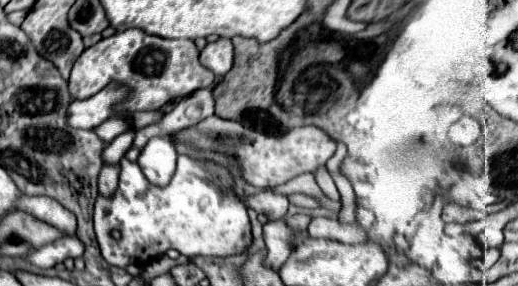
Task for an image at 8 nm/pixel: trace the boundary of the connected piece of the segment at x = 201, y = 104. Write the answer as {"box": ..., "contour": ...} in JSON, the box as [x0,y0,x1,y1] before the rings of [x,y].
{"box":[132,89,213,149],"contour":[[[199,89],[191,93],[189,97],[185,97],[181,103],[177,103],[177,107],[171,113],[165,113],[165,117],[159,123],[148,125],[137,131],[132,147],[142,149],[149,139],[195,125],[195,121],[201,121],[209,115],[213,115],[211,89]]]}

